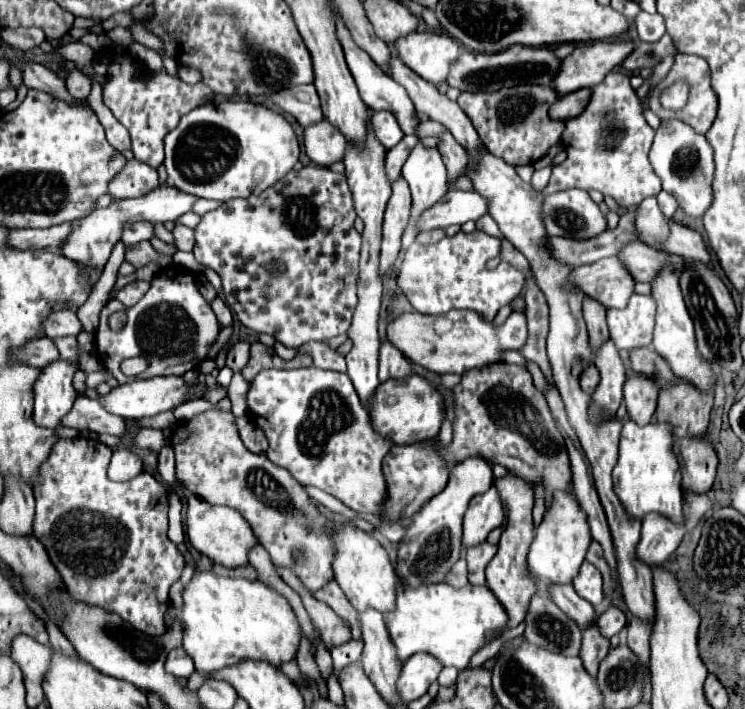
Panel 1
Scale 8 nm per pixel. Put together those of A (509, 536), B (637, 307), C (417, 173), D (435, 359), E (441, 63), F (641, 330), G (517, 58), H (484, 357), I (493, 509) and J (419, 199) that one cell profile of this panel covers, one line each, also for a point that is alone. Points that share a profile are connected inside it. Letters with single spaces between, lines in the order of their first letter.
A
B F
C J
D H
E
G
I

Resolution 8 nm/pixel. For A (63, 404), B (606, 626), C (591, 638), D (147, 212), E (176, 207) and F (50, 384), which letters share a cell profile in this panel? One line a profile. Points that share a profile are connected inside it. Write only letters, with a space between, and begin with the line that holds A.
A F
B
C
D E

